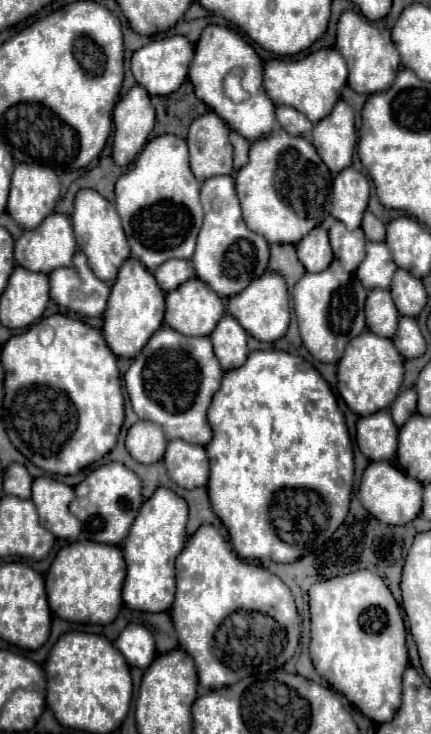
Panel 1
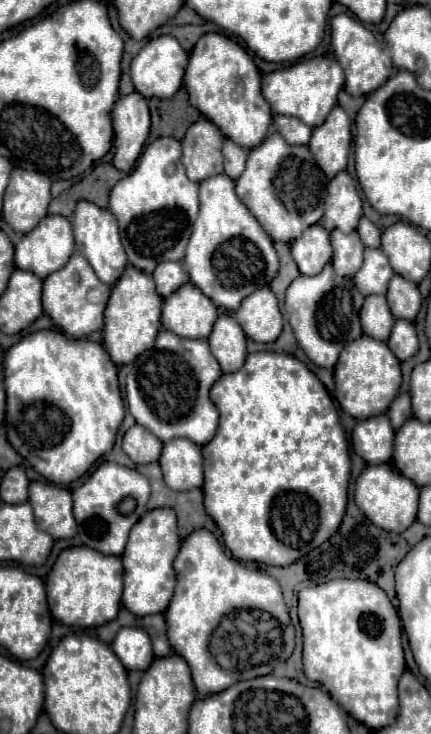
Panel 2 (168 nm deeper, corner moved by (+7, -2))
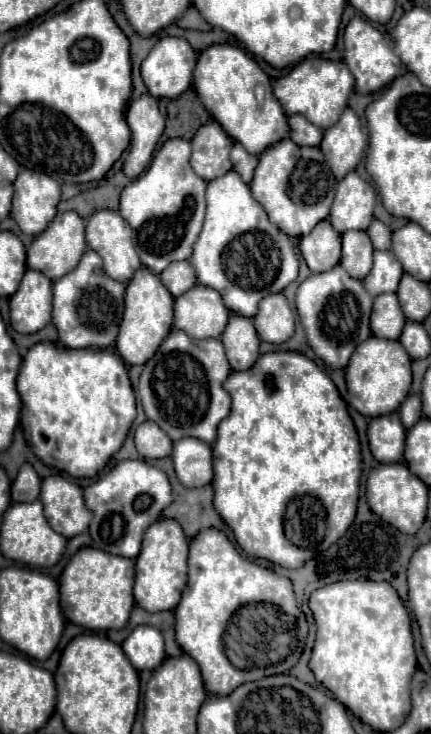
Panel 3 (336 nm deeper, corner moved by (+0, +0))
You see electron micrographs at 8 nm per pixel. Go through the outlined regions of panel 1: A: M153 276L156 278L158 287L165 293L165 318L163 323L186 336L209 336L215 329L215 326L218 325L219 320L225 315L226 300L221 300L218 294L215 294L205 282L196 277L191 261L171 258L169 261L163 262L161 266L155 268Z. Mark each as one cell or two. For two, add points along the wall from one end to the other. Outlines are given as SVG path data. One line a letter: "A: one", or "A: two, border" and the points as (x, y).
A: two, border (195, 277), (191, 277), (176, 288), (165, 293)

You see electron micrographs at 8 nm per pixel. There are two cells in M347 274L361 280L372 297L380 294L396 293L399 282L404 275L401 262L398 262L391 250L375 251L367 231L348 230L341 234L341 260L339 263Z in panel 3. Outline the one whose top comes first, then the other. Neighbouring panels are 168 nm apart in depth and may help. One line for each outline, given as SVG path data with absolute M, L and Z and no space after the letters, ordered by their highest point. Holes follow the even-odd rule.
M348 230L341 234L340 265L347 274L364 281L373 265L374 245L367 231Z
M391 250L374 251L373 265L369 274L364 278L364 287L372 297L396 293L404 273L401 262L398 262Z

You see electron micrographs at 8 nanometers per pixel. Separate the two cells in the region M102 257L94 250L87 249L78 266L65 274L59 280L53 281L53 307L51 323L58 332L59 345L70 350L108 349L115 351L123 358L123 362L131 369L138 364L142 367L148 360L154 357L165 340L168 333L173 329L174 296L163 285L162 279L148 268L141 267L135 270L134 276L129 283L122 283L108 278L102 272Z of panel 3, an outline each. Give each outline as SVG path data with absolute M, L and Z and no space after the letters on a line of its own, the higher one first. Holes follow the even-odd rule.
M87 249L78 266L53 281L51 323L58 332L59 345L70 350L108 349L115 351L119 326L125 307L127 283L108 278L102 272L102 257Z
M145 267L135 270L134 276L127 283L123 318L115 347L115 352L128 367L134 369L136 364L142 367L154 357L162 341L173 329L174 304L174 296L163 285L158 274Z

